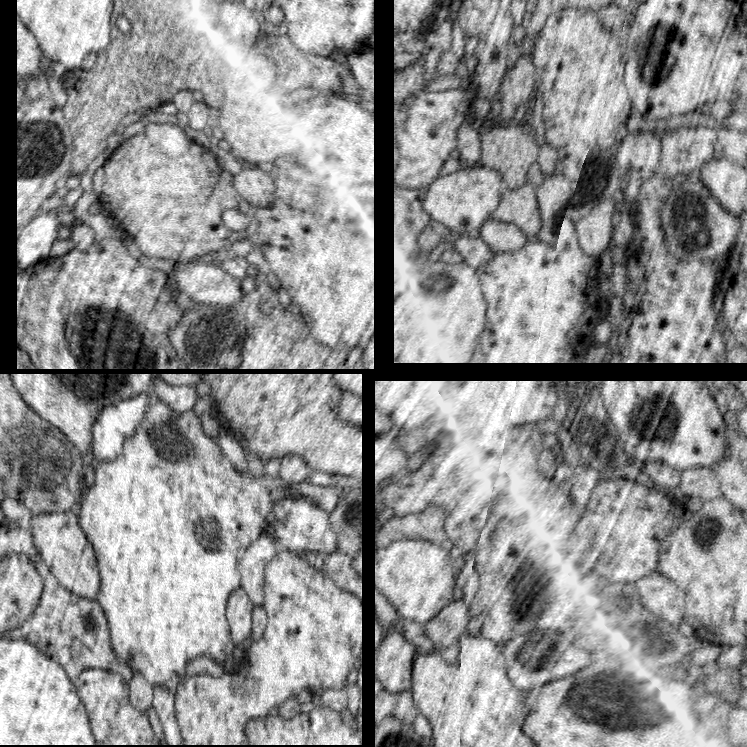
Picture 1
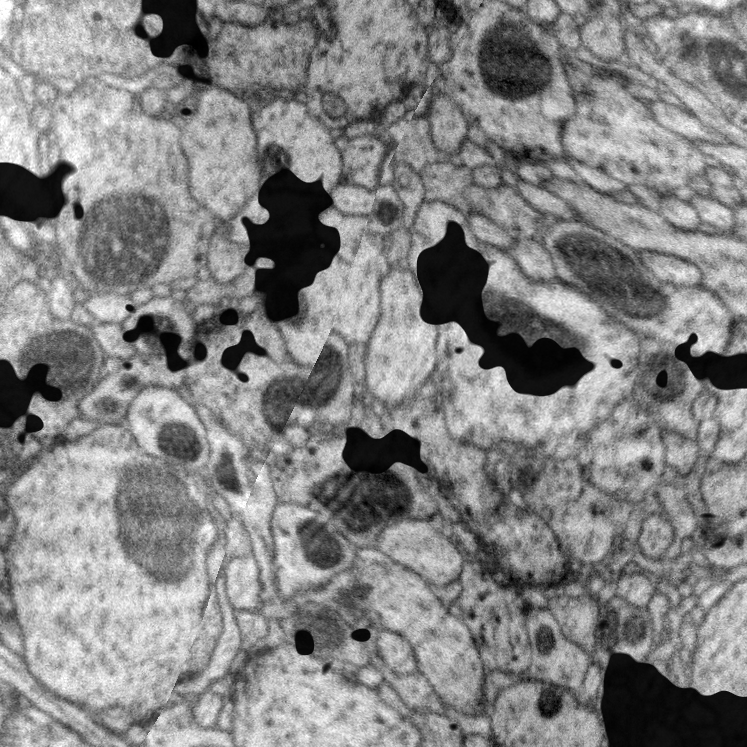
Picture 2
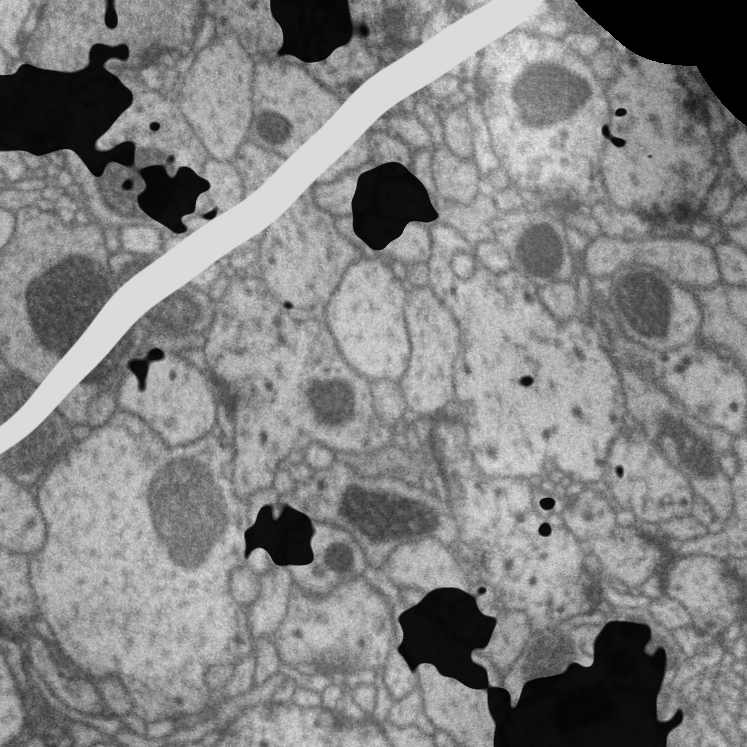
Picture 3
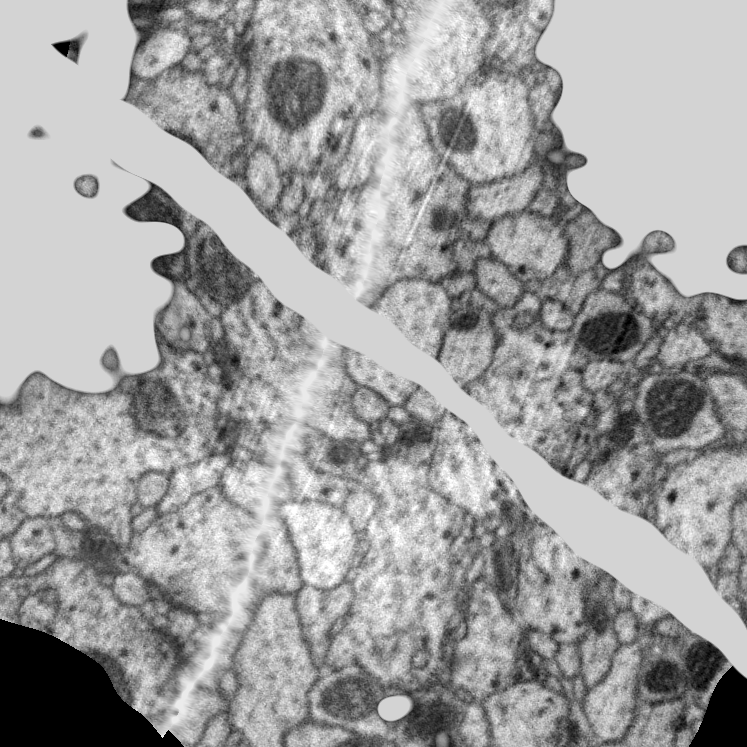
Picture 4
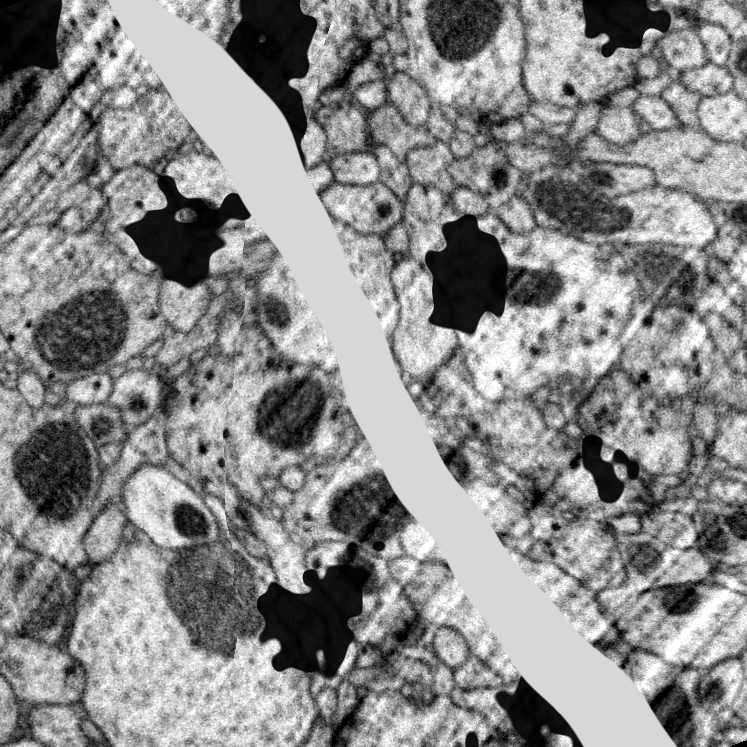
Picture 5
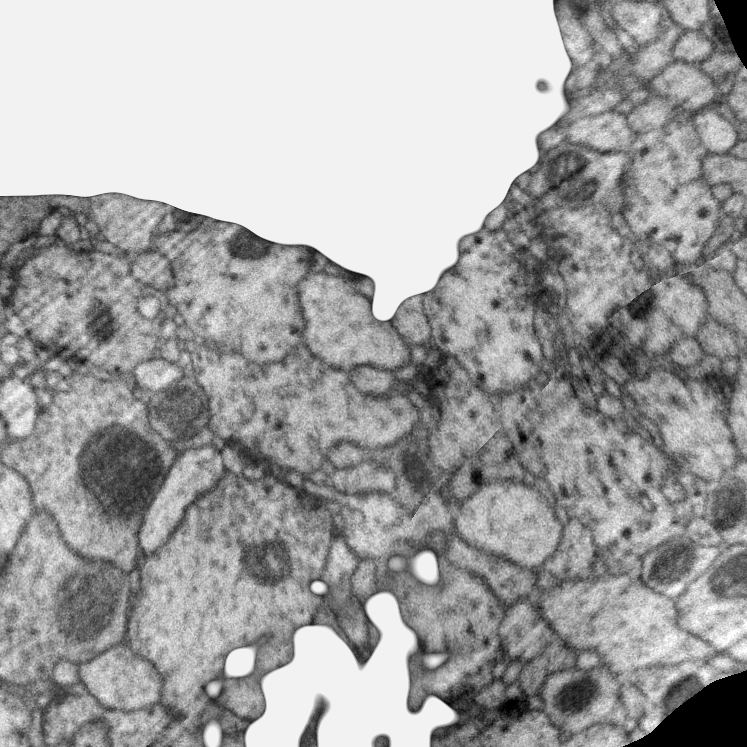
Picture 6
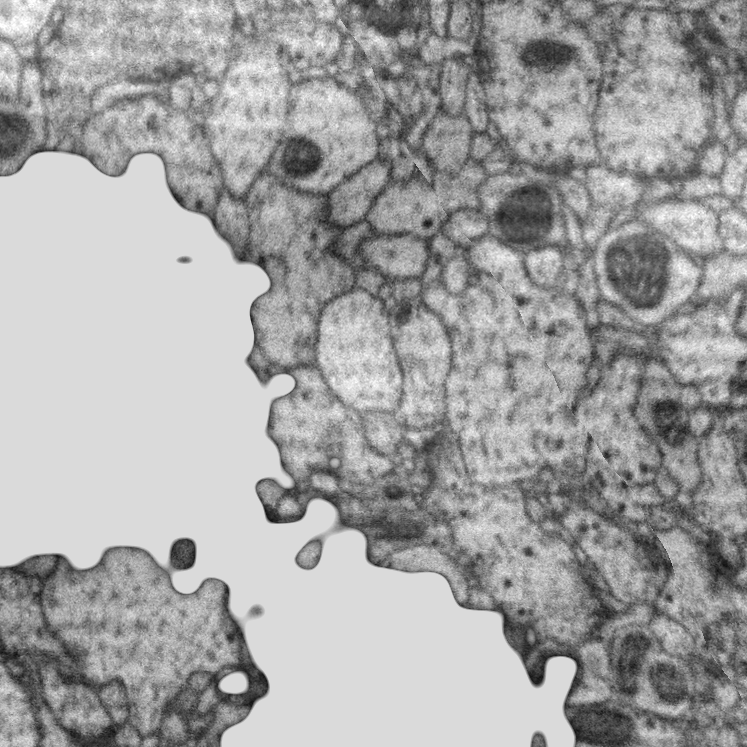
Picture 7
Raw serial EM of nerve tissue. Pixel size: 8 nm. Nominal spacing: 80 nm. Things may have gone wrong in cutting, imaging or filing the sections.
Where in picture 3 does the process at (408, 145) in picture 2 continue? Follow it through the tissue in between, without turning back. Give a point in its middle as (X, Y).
(457, 179)

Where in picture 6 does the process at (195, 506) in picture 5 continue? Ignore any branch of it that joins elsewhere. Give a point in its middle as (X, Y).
(192, 474)

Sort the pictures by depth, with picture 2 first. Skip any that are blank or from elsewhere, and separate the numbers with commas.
2, 5, 3, 7, 4, 6, 1

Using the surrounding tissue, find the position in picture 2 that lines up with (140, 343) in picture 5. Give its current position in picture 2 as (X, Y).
(181, 273)

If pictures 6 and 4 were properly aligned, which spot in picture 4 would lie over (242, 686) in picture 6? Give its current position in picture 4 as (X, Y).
(19, 437)

